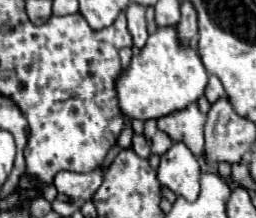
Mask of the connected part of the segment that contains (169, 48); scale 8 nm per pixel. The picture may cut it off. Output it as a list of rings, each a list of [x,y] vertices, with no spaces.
[[[159,27],[153,35],[149,35],[147,45],[139,55],[133,57],[131,67],[121,73],[117,81],[117,97],[119,107],[129,119],[159,119],[173,111],[181,111],[205,93],[209,83],[209,73],[201,65],[201,57],[195,47],[183,45],[177,27]]]

